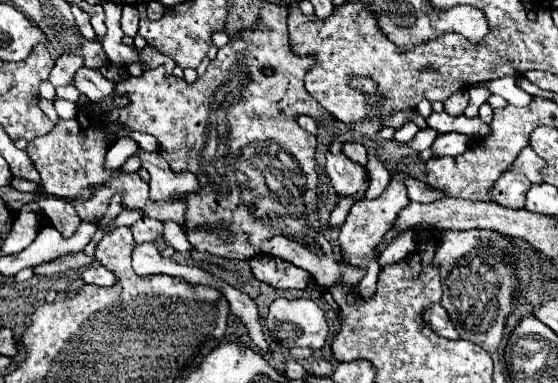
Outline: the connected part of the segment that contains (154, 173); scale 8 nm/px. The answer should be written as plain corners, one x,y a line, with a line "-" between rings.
139,149
135,155
141,157
143,167
149,171
151,181
149,181
149,197
157,203
163,201
179,201
187,193
199,189
199,181
195,179
193,173
173,173
167,165
167,161
159,153
145,153

